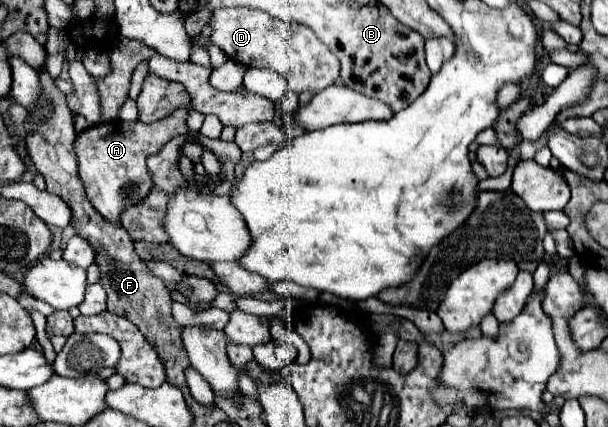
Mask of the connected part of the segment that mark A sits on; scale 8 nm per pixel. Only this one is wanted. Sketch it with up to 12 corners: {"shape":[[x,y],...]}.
{"shape":[[185,109],[77,135],[91,205],[121,223],[153,189],[147,157],[189,135]]}

